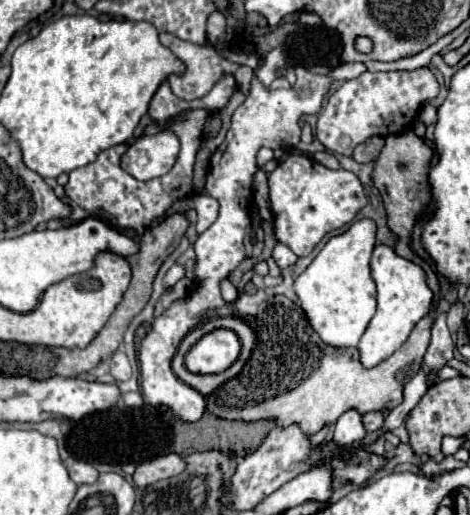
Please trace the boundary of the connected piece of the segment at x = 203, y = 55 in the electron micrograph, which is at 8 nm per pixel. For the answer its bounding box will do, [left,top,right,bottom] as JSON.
[161,33,239,101]

